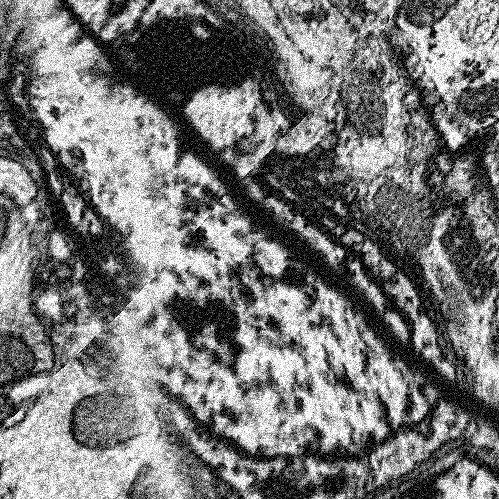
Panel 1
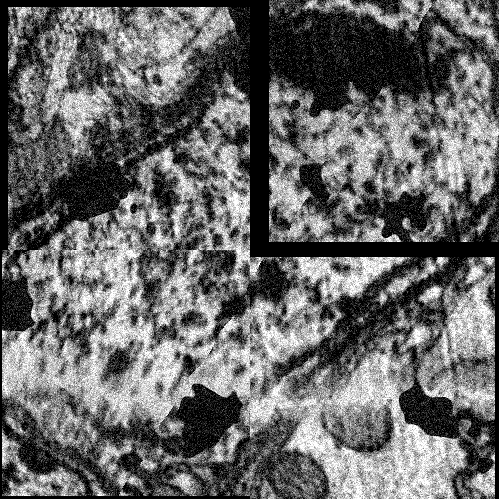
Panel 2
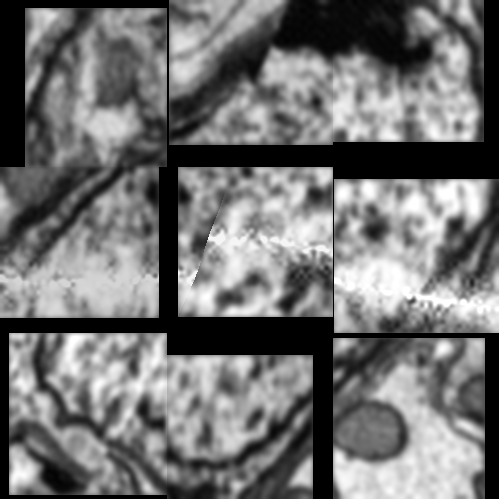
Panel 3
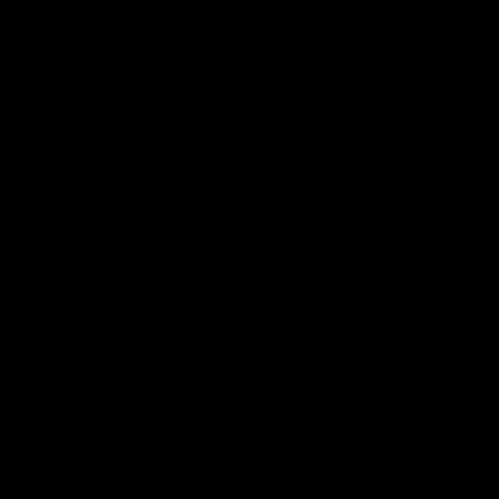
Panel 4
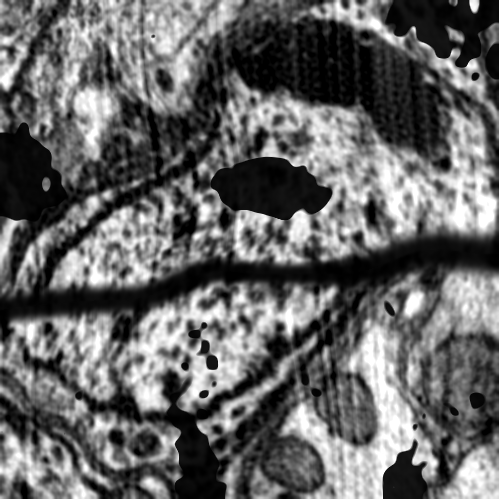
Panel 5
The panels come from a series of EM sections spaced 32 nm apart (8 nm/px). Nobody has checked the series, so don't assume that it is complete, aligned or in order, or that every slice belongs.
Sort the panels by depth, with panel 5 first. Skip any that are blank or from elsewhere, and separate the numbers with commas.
5, 2, 3, 1

